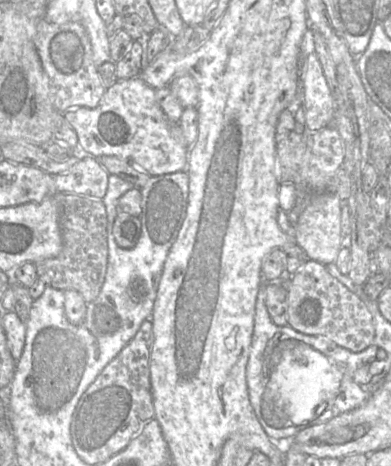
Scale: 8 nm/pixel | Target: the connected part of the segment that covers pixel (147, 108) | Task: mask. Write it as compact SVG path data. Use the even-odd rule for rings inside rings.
M140 76L118 79L107 88L98 106L65 111L64 117L77 133L79 144L93 156L114 155L150 176L186 169L189 147L179 123L168 120L155 98L155 89Z

